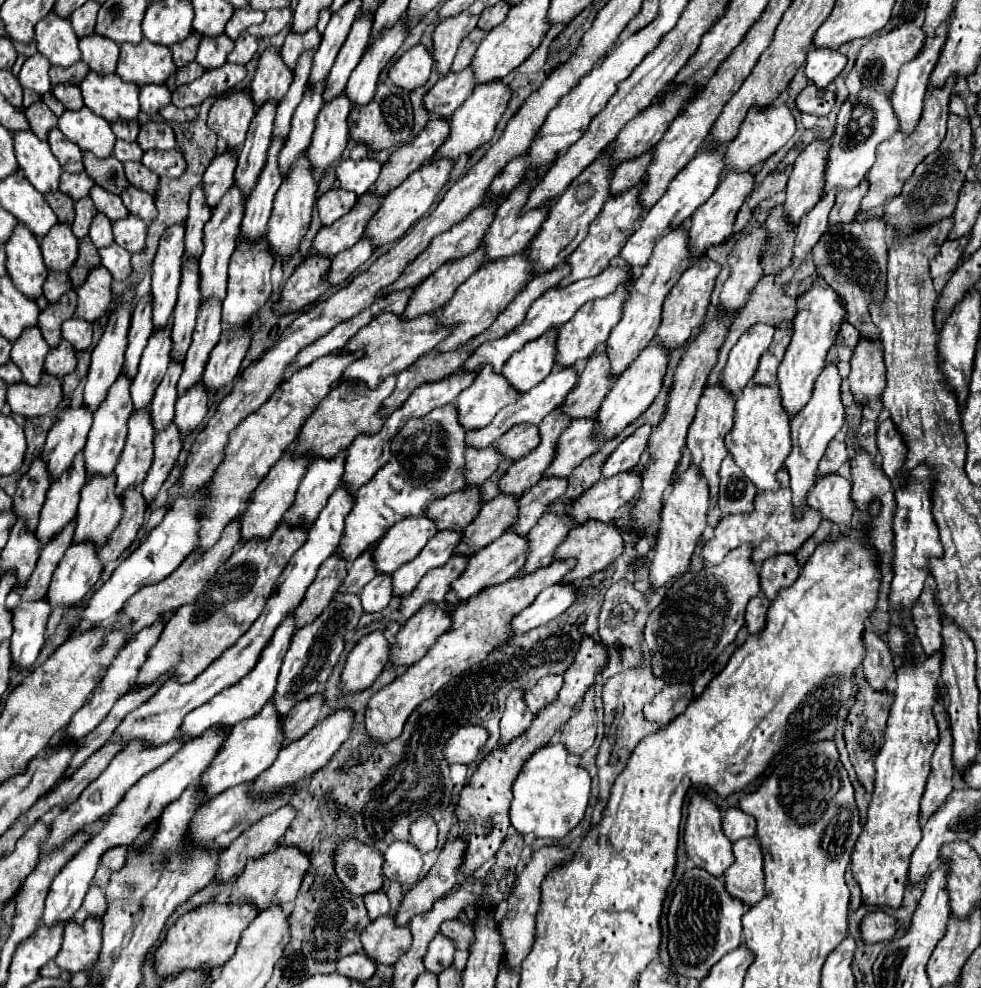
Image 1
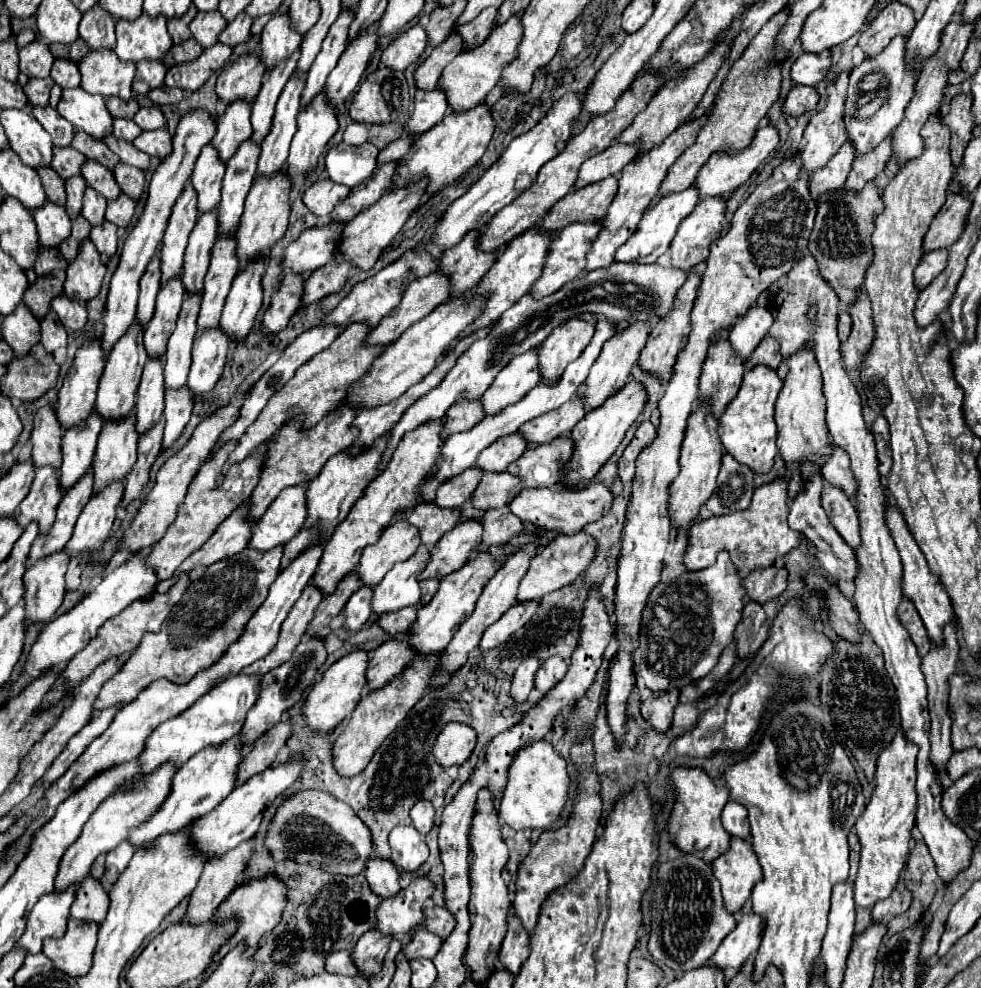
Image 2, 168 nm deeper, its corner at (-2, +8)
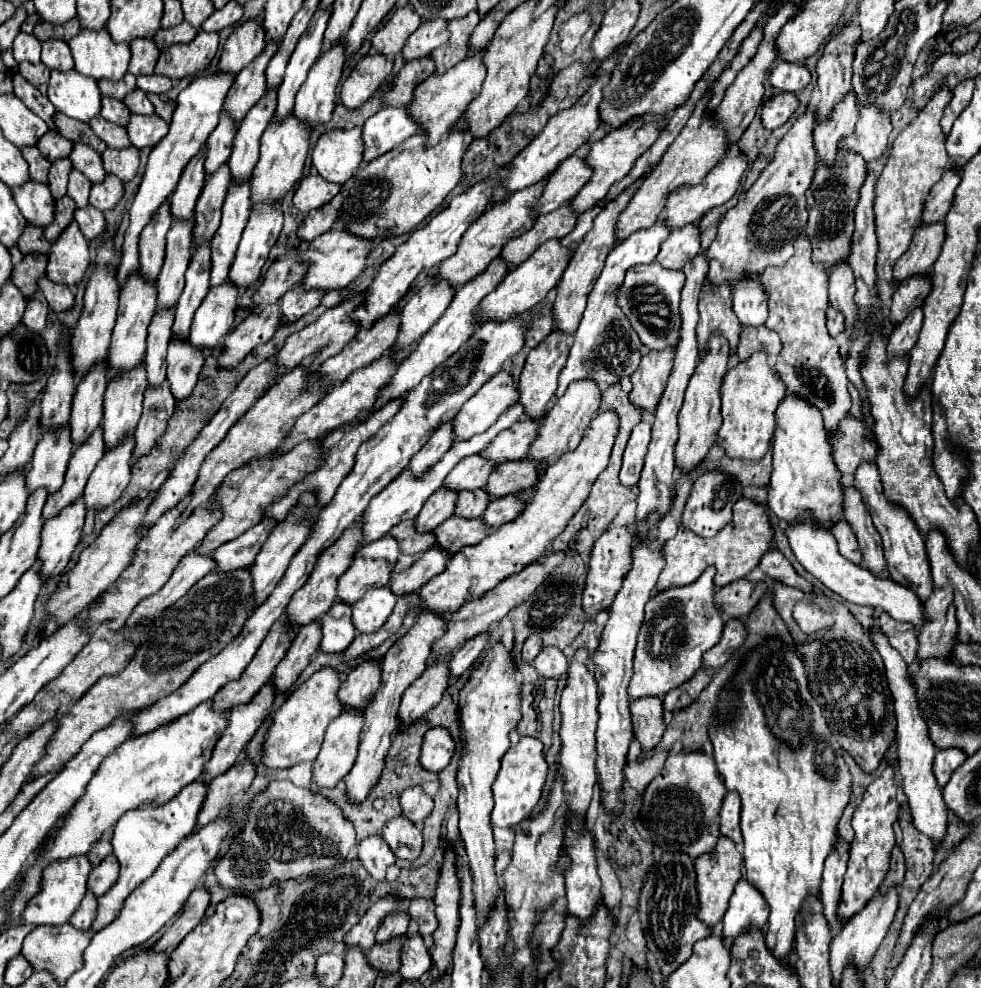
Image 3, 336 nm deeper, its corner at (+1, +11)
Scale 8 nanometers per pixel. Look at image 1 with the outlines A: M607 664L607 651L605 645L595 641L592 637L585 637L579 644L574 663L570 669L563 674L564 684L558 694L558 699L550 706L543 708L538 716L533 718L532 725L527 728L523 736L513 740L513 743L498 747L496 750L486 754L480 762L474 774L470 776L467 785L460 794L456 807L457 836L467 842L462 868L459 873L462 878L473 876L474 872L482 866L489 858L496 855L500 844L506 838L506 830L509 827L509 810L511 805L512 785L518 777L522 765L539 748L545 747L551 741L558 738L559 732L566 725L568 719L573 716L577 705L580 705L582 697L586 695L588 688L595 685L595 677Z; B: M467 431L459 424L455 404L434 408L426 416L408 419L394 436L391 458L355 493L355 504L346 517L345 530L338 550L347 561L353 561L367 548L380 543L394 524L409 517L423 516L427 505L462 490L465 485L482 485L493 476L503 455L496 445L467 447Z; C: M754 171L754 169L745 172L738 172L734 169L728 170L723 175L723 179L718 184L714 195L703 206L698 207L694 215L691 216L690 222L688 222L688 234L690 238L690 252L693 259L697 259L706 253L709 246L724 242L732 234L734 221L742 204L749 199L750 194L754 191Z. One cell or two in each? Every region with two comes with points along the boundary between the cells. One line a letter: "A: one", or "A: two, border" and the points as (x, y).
A: one
B: two, border (467, 447), (464, 452), (463, 461), (467, 484)
C: one

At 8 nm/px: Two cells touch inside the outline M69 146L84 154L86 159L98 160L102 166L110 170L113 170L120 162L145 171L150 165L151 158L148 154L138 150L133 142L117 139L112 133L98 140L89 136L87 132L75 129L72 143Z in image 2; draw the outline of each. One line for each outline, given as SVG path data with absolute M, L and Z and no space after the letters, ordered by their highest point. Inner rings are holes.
M75 129L72 143L69 146L77 150L77 152L84 154L86 159L98 160L102 166L110 170L113 170L116 164L121 162L118 155L114 154L104 144L103 139L98 140L97 138L93 138L87 132L80 131L80 129Z
M112 133L104 136L104 144L118 155L123 164L129 164L130 166L135 166L135 168L140 168L140 170L145 170L150 165L150 156L148 154L138 150L134 146L133 142L129 140L117 139Z

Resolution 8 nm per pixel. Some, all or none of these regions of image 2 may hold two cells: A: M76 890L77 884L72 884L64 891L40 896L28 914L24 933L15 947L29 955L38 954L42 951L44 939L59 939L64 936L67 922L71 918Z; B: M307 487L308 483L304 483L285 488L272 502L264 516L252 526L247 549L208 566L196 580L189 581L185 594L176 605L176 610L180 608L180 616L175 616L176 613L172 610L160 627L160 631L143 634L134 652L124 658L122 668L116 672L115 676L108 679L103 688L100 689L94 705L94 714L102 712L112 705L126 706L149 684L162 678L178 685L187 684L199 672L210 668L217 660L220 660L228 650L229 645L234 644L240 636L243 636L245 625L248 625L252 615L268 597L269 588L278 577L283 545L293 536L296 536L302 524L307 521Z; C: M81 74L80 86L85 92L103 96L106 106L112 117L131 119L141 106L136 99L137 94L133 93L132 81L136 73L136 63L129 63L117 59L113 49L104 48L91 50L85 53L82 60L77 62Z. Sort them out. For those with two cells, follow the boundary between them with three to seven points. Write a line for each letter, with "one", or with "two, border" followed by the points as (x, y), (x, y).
A: one
B: two, border (282, 546), (277, 545), (268, 551), (247, 548)
C: two, border (132, 92), (128, 99), (122, 99), (117, 95), (112, 95), (105, 99)

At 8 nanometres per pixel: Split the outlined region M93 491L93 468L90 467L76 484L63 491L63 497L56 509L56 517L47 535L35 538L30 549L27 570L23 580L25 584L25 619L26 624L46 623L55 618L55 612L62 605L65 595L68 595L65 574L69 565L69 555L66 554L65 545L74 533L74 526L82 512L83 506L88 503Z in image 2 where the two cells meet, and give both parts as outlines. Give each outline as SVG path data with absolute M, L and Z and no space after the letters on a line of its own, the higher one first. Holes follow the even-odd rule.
M90 467L76 484L63 491L63 497L56 509L56 517L47 535L35 538L30 549L27 567L39 559L45 559L60 549L74 533L74 526L82 512L83 506L88 503L93 491L93 468Z
M62 548L27 567L23 576L26 624L46 623L55 618L55 612L62 605L65 595L69 594L64 576L69 558Z

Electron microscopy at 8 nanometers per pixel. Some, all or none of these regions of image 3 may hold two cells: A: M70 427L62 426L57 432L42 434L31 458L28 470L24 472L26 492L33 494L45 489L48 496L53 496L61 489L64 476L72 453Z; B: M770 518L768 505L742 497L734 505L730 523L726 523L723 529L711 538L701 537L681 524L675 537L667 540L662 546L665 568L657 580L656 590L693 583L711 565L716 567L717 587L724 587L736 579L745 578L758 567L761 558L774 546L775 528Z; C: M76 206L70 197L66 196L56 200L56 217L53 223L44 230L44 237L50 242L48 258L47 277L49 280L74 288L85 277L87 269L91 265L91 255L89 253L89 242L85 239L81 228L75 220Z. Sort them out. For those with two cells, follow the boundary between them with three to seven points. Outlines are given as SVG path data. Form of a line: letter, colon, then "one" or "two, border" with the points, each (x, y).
A: one
B: one
C: two, border (73, 219), (59, 236), (50, 243)

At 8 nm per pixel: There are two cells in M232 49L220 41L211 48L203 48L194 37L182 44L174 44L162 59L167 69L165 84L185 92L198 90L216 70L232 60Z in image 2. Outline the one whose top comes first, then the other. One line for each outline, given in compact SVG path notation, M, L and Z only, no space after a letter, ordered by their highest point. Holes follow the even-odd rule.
M194 37L186 40L182 44L174 44L171 51L167 53L162 59L162 63L164 63L166 69L174 66L174 64L181 64L184 62L190 62L190 60L194 60L200 56L203 47L199 43L197 43Z
M220 41L211 48L203 48L198 58L168 68L165 84L185 92L198 90L216 70L223 68L232 60L232 49L231 46Z

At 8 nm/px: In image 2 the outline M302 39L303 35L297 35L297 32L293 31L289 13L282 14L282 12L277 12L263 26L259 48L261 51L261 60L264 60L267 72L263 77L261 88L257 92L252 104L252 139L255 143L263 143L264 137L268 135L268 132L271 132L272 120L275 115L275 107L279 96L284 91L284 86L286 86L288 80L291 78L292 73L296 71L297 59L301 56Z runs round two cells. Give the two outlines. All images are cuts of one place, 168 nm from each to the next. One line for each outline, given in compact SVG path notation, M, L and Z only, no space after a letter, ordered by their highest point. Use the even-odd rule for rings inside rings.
M289 13L273 14L263 26L259 41L261 60L264 60L267 71L272 71L279 63L291 59L295 50L301 47L302 39L303 35L297 35L293 31Z
M301 47L295 50L291 59L279 63L277 67L272 68L272 71L265 73L251 110L252 139L255 143L263 143L264 137L271 132L277 101L292 73L296 71L297 59L300 56Z

